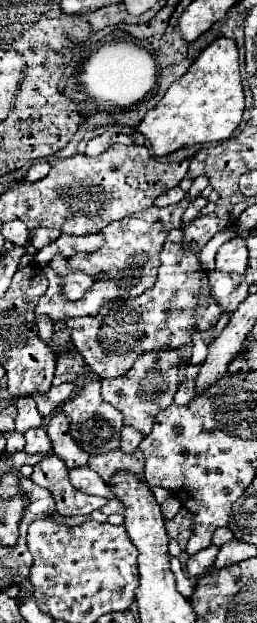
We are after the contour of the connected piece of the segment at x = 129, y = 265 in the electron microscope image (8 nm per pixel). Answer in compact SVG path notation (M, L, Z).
M181 200L177 204L171 204L167 208L147 208L139 214L133 214L125 220L113 222L109 226L105 226L101 230L101 236L105 238L105 246L99 248L97 252L89 252L89 254L75 254L67 260L69 268L81 268L81 272L89 274L89 276L97 276L101 272L109 274L109 280L99 280L93 284L93 288L81 298L81 300L65 300L65 296L61 296L61 278L57 276L57 272L53 272L53 268L43 266L43 272L49 280L49 288L47 292L41 296L39 304L37 304L37 312L39 314L47 314L51 318L57 318L55 322L55 340L51 346L61 346L61 348L73 348L73 342L69 338L69 330L65 328L65 318L73 318L73 316L85 316L85 314L97 314L99 308L115 298L133 298L143 294L147 288L151 288L155 284L157 278L157 268L159 268L159 254L163 250L165 238L169 234L171 228L181 228L181 214L183 210L189 206L189 202Z

